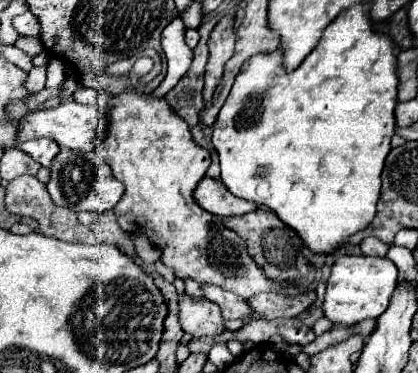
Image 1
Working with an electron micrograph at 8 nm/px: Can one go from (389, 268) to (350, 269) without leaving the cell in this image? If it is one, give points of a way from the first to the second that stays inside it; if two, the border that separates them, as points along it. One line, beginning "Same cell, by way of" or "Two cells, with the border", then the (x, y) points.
Same cell, by way of (373, 278)

